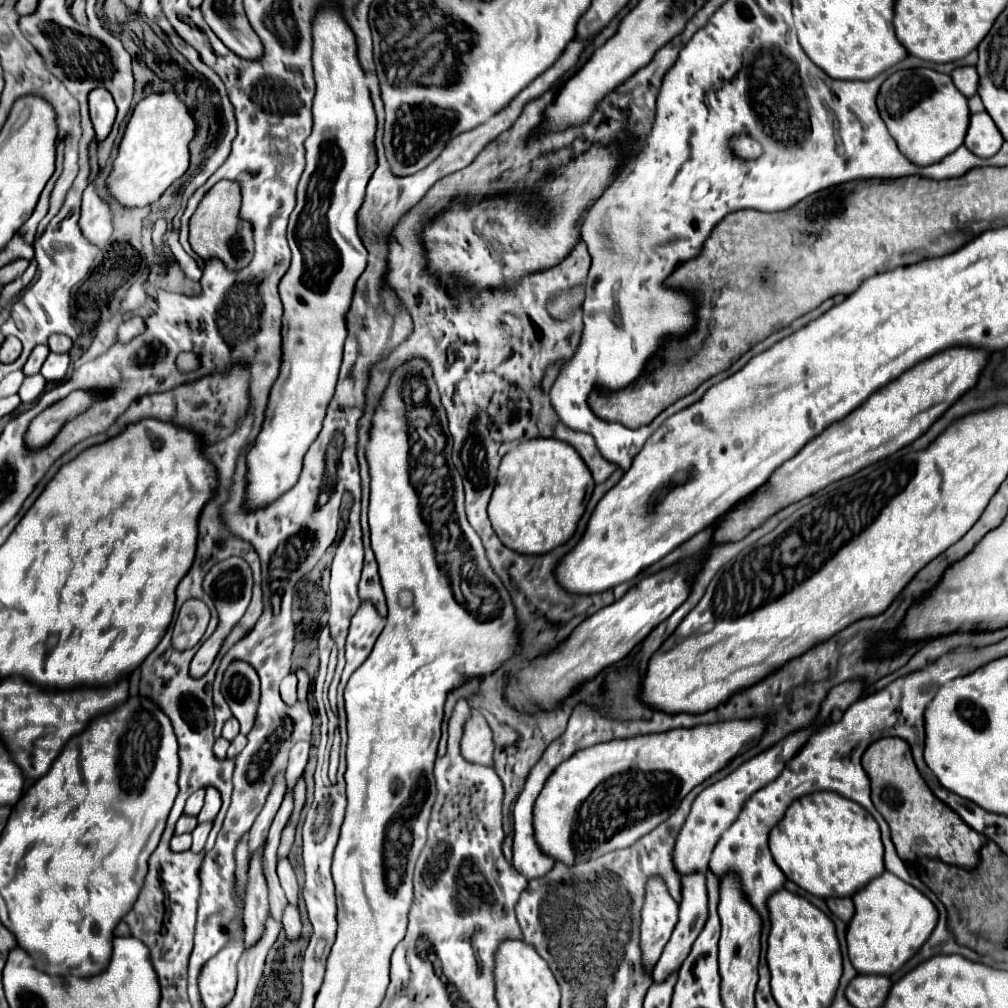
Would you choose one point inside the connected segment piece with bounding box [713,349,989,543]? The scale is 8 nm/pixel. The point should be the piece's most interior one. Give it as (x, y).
(900, 412)

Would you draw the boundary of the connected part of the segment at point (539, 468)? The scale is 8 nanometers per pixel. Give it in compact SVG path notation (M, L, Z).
M537 437L513 445L501 459L497 483L487 507L497 537L517 553L547 553L565 543L585 511L591 473L571 445L553 437Z

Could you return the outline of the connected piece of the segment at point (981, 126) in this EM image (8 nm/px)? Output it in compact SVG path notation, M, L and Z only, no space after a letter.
M987 111L971 115L969 131L965 137L965 147L971 149L971 153L975 153L977 157L991 157L1001 149L1003 143L1005 139L999 133L995 121L987 117Z

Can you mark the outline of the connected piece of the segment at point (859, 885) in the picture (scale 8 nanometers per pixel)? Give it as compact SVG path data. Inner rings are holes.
M817 791L793 801L769 837L775 863L789 881L815 897L853 897L885 871L877 821L859 803L833 791Z

